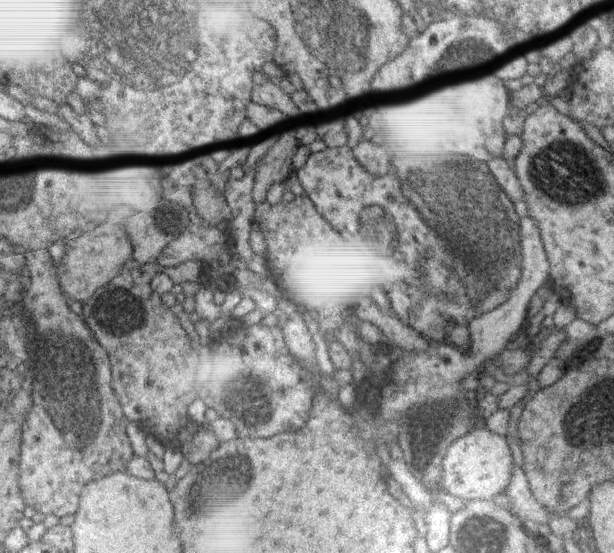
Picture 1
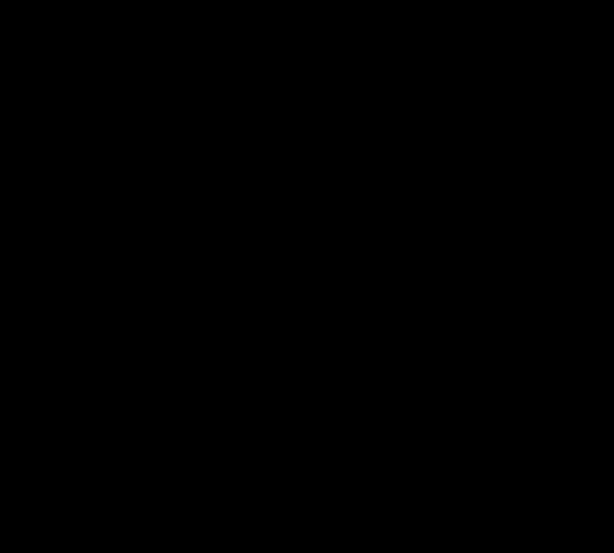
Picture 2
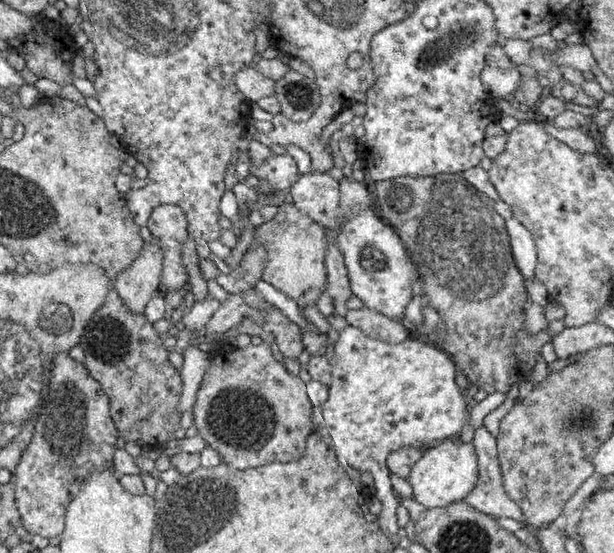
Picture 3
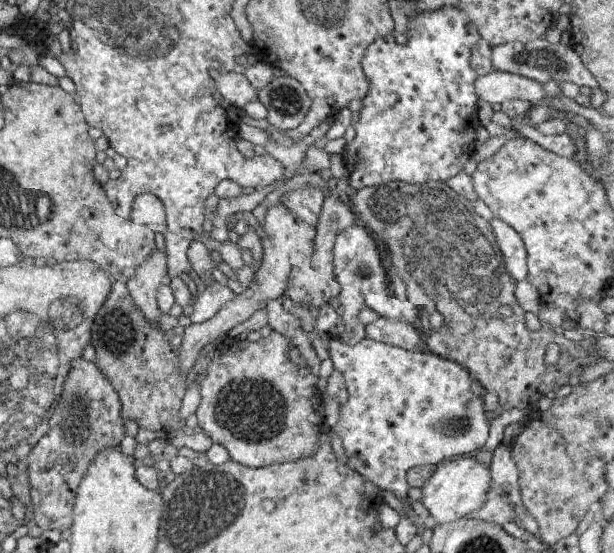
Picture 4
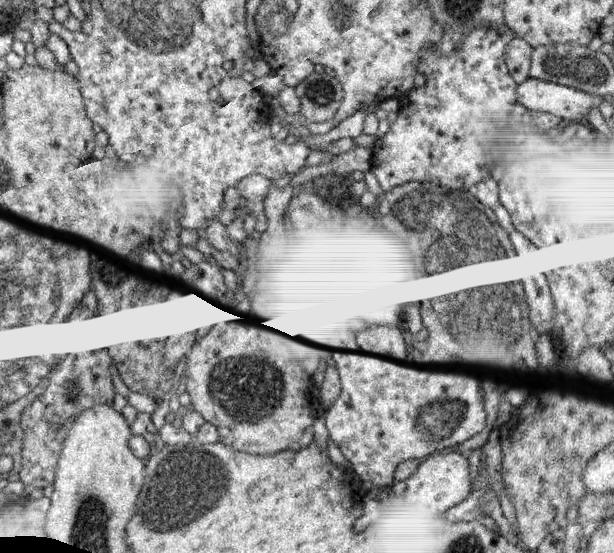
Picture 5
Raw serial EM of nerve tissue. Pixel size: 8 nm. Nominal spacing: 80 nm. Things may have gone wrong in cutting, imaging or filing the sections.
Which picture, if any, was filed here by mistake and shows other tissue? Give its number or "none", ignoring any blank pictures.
none

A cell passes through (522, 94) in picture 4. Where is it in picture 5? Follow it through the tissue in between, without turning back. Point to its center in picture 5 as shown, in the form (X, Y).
(572, 106)

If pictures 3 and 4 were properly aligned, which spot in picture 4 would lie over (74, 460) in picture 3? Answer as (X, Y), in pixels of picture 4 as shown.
(84, 454)

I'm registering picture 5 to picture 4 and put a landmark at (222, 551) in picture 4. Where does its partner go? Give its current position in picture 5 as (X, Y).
(204, 533)

